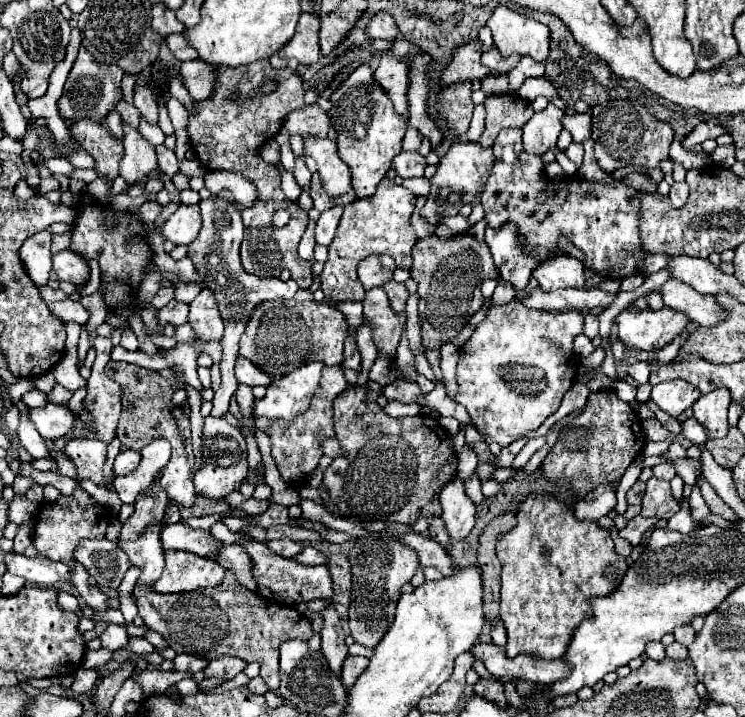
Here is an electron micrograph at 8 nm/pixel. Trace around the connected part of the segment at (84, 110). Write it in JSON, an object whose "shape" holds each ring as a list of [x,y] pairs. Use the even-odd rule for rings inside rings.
{"shape":[[[81,47],[77,61],[69,73],[69,81],[65,83],[63,95],[57,101],[59,105],[59,115],[63,119],[69,121],[79,121],[79,119],[93,119],[93,121],[103,121],[111,111],[115,111],[115,105],[121,101],[121,77],[123,77],[123,69],[119,69],[117,65],[105,65],[99,63],[91,57],[91,53]]]}

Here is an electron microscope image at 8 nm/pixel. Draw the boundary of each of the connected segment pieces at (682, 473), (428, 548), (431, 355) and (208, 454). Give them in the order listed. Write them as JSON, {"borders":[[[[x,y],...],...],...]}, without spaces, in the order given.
{"borders":[[[[683,457],[683,459],[675,459],[671,463],[675,465],[677,475],[683,479],[685,485],[693,487],[697,483],[697,479],[701,475],[701,459],[687,459],[687,457]]],[[[409,533],[409,535],[401,535],[401,541],[405,541],[411,549],[415,549],[419,553],[419,561],[421,561],[421,567],[435,567],[443,573],[443,577],[449,577],[453,573],[453,561],[447,557],[445,549],[437,543],[433,543],[429,537],[423,537],[423,535],[415,535],[415,533]]],[[[425,350],[427,360],[435,373],[436,379],[444,384],[443,376],[440,369],[440,351]]],[[[225,417],[221,419],[207,419],[205,421],[205,435],[203,435],[203,461],[205,465],[195,475],[195,491],[211,497],[211,499],[223,499],[231,491],[235,491],[235,485],[241,483],[247,475],[247,447],[245,437],[237,427],[231,427]]]]}

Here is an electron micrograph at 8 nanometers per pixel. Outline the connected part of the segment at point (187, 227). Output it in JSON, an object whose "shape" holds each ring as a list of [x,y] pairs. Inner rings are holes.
{"shape":[[[181,205],[163,225],[163,235],[175,245],[189,245],[201,229],[201,213],[197,205]]]}

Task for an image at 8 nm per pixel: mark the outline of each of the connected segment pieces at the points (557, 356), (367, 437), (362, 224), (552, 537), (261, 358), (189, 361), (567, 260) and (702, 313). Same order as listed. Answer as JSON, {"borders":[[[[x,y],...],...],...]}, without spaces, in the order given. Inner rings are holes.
{"borders":[[[[519,301],[491,307],[487,311],[487,317],[477,325],[471,339],[459,349],[459,391],[455,395],[455,401],[467,407],[479,433],[489,435],[491,441],[499,443],[501,447],[507,447],[529,431],[539,429],[545,419],[559,409],[561,397],[575,381],[579,361],[573,353],[573,339],[583,333],[583,319],[583,313],[577,309],[535,311],[525,309]]],[[[361,387],[361,389],[347,389],[345,393],[341,393],[341,397],[337,397],[333,409],[335,409],[335,433],[337,433],[337,439],[341,443],[341,447],[345,449],[345,457],[337,457],[333,459],[333,463],[327,467],[325,471],[325,477],[323,477],[323,487],[327,487],[327,493],[331,497],[331,501],[335,503],[339,515],[343,517],[351,517],[353,521],[395,521],[395,523],[415,523],[419,517],[437,517],[441,515],[441,505],[439,505],[439,493],[441,489],[453,481],[457,477],[457,453],[453,449],[453,439],[449,433],[445,433],[445,429],[441,429],[441,425],[433,419],[433,417],[427,417],[427,415],[415,415],[415,417],[401,417],[401,419],[393,419],[389,415],[383,413],[383,409],[377,405],[377,403],[365,403],[365,393],[367,389]]],[[[387,177],[379,183],[377,193],[373,197],[357,199],[345,205],[341,223],[337,227],[337,235],[329,245],[329,259],[321,273],[321,291],[325,293],[325,299],[331,299],[333,303],[363,301],[365,289],[363,285],[359,285],[357,265],[369,255],[391,255],[397,267],[411,267],[411,247],[417,243],[417,235],[409,221],[413,209],[415,195]]],[[[531,491],[527,495],[527,499],[519,503],[519,509],[517,509],[517,525],[511,531],[507,531],[507,533],[503,533],[503,535],[497,537],[497,557],[501,561],[501,599],[499,599],[501,607],[499,607],[499,615],[501,615],[501,619],[503,619],[505,627],[507,627],[507,647],[505,649],[507,649],[507,655],[509,657],[515,657],[519,653],[529,653],[529,655],[541,657],[541,659],[561,659],[563,653],[565,653],[565,649],[567,649],[567,645],[569,645],[569,639],[573,635],[573,629],[579,625],[581,619],[589,617],[589,601],[593,597],[601,597],[601,595],[607,595],[613,589],[617,589],[617,585],[621,583],[621,577],[627,571],[625,557],[621,557],[621,555],[615,553],[613,539],[611,539],[611,535],[609,535],[607,529],[599,527],[597,521],[577,519],[573,515],[573,503],[567,505],[567,503],[559,501],[553,495],[539,493],[539,491]]],[[[301,289],[289,301],[267,301],[257,307],[241,337],[239,355],[251,359],[259,369],[279,379],[309,361],[341,365],[345,337],[347,323],[343,313],[327,303],[317,303],[311,291]]],[[[196,340],[194,343],[178,343],[175,347],[167,349],[165,353],[157,353],[157,355],[147,355],[143,351],[127,351],[121,345],[113,347],[111,351],[111,359],[113,361],[125,361],[125,363],[135,363],[147,369],[167,369],[167,367],[179,367],[182,369],[184,380],[197,391],[202,390],[201,382],[197,375],[197,358],[201,351],[213,349],[213,353],[209,351],[209,355],[213,357],[213,363],[219,364],[222,357],[222,347],[220,342],[203,342]]],[[[559,255],[553,257],[551,261],[545,261],[545,265],[541,265],[541,269],[533,273],[533,277],[539,281],[539,287],[545,291],[561,287],[581,289],[585,285],[583,263],[569,255]]],[[[667,279],[663,287],[663,303],[685,313],[691,321],[703,327],[715,327],[723,323],[727,317],[727,313],[713,295],[693,293],[689,285],[681,285],[681,281],[673,281],[673,279]]]]}

